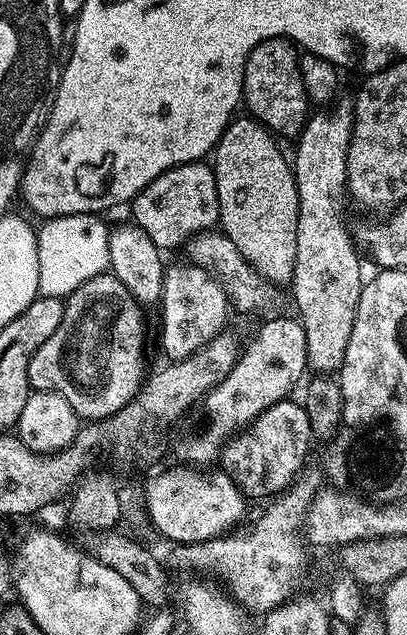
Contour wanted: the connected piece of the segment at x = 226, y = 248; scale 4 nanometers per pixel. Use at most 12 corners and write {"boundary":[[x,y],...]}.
{"boundary":[[219,230],[190,241],[230,307],[260,321],[284,315],[280,285],[266,280]]}

